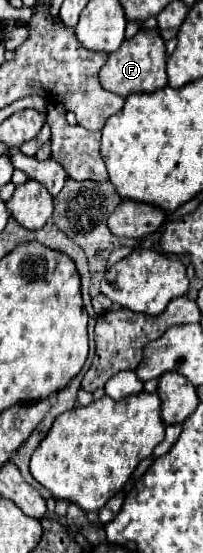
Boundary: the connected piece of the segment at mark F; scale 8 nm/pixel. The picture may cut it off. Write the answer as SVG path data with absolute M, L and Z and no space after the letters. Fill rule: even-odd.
M139 31L133 39L127 39L115 53L109 55L107 63L101 67L99 81L107 91L117 93L121 97L127 97L131 93L153 93L157 89L163 89L167 85L165 41L159 37L159 31Z

